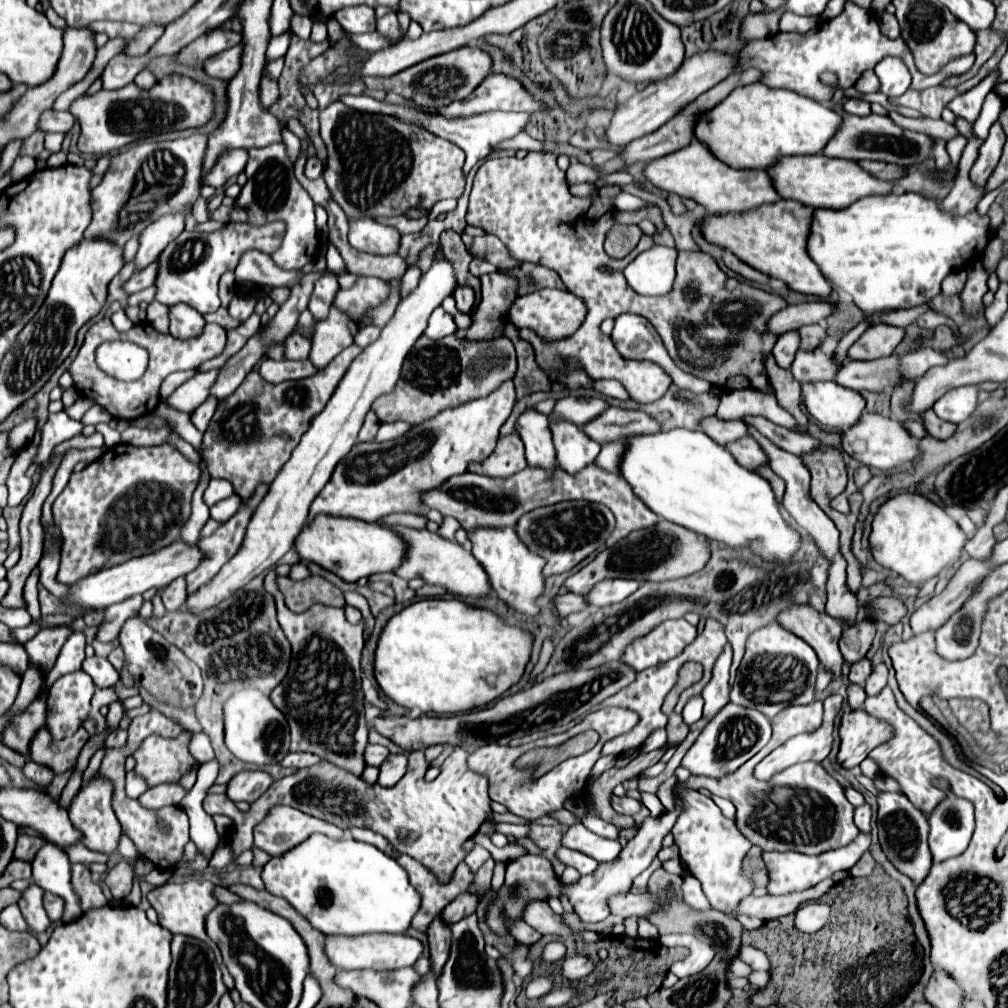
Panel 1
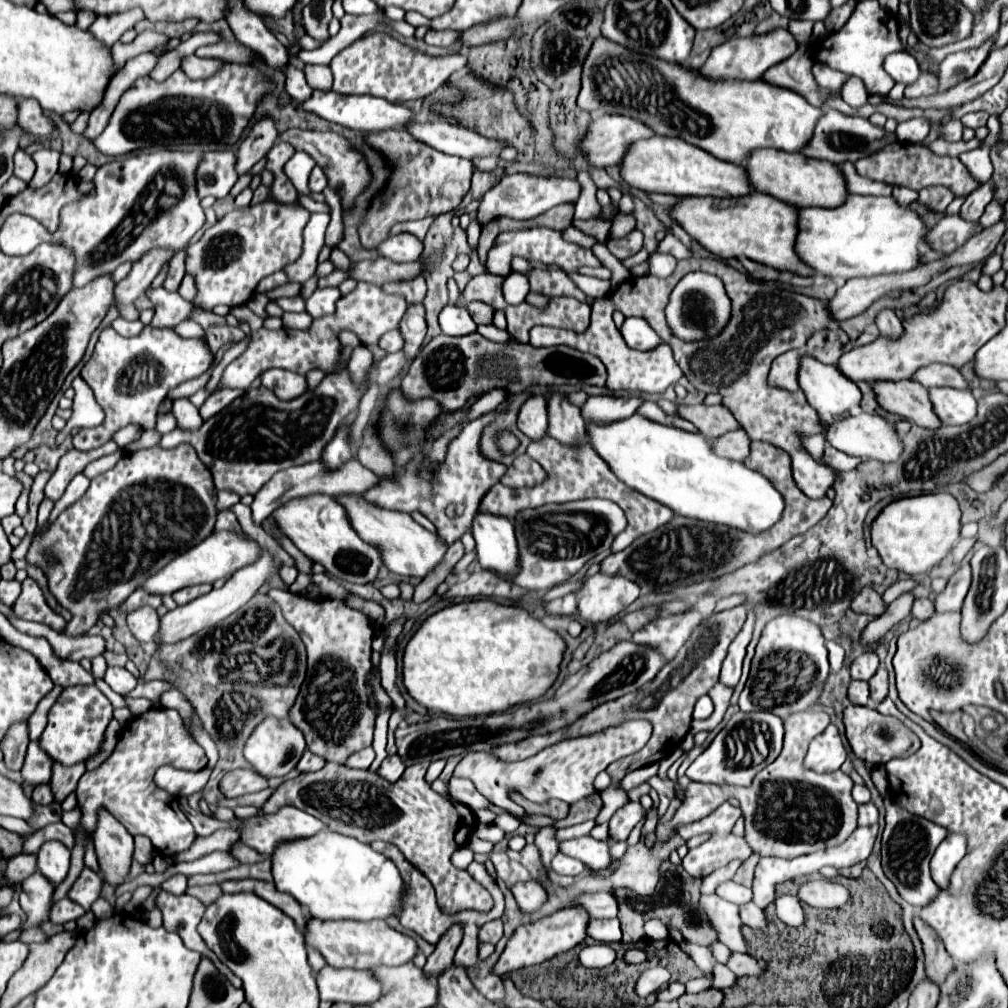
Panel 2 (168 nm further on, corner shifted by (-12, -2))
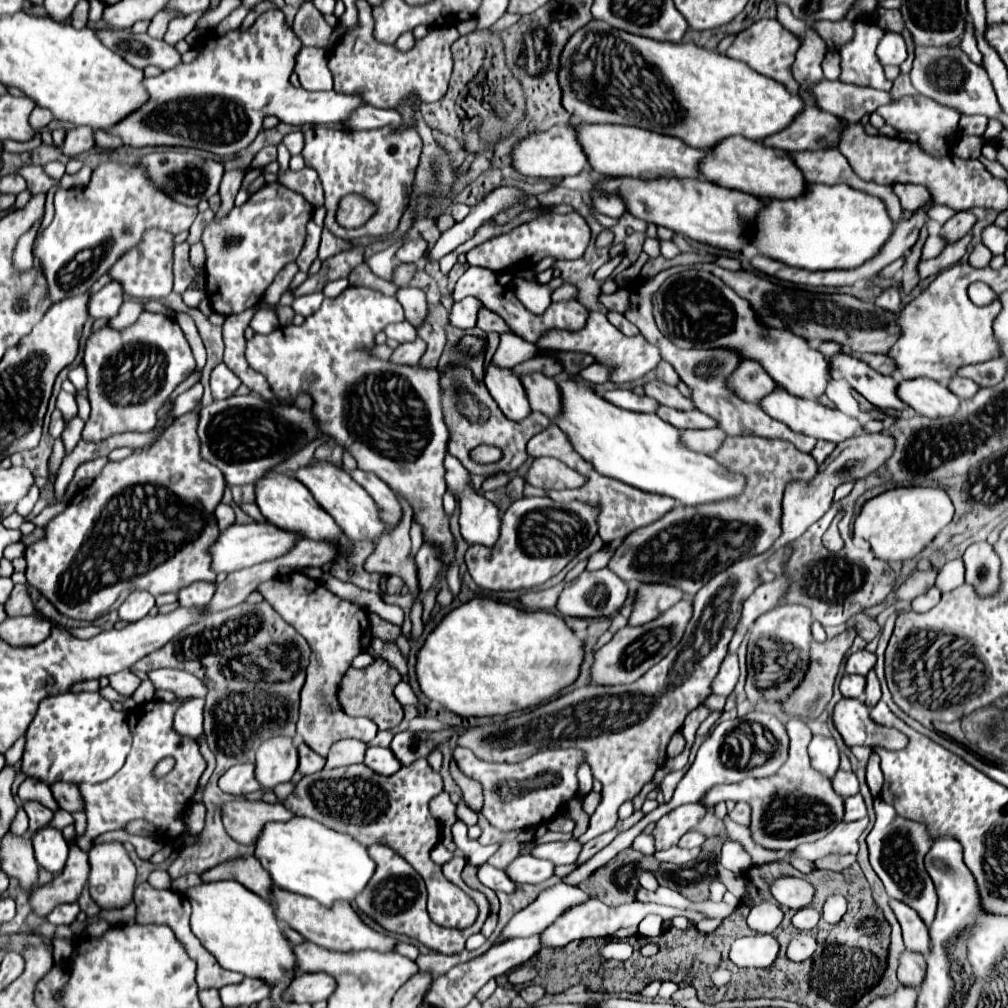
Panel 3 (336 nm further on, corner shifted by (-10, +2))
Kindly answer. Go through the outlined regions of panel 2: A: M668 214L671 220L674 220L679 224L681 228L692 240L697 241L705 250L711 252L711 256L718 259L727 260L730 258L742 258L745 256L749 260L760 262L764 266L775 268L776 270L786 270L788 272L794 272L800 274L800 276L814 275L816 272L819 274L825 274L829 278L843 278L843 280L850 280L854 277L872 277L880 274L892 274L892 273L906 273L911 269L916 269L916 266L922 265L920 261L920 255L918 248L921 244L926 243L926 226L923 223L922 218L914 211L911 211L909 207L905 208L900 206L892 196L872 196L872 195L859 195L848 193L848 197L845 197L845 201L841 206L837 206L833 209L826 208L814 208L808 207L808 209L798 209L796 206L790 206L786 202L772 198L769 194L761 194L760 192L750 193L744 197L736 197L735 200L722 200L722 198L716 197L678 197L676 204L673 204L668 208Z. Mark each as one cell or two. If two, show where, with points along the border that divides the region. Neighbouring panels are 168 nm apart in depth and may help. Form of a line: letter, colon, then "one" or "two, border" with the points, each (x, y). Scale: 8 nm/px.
A: two, border (798, 209), (796, 212), (795, 252), (815, 272)

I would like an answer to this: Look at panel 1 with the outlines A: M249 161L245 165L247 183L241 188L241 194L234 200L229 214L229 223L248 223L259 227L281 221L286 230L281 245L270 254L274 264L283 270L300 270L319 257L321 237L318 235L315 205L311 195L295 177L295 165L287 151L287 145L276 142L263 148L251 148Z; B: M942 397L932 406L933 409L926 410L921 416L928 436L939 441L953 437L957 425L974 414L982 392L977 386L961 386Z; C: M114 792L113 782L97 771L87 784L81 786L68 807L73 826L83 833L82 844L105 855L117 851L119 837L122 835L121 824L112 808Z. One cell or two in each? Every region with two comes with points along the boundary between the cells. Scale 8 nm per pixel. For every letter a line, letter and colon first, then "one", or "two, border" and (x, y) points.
A: one
B: two, border (933, 409), (932, 411), (938, 417), (951, 421), (956, 425)
C: one

